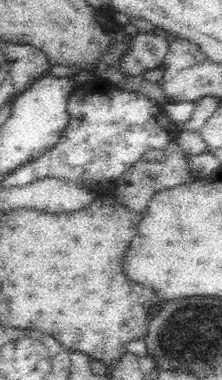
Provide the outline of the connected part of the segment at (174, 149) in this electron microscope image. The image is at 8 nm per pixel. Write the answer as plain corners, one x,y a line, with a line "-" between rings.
172,141
170,145
165,148
164,159
158,161
142,160
132,165
130,169
124,173
124,178
120,178
120,182
116,182
116,188
112,192
120,204
129,208
135,213
144,213
148,208
148,203
153,194
164,189
176,188
186,183
196,180
196,174
190,171
188,165
188,155
180,150
176,141

